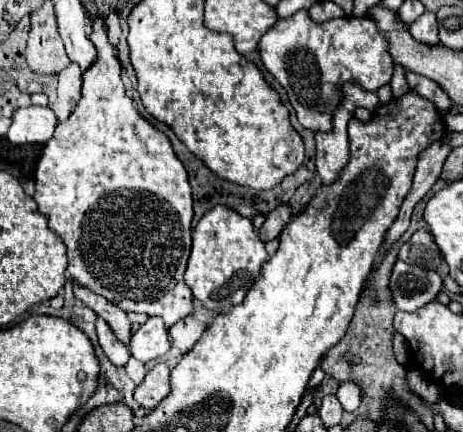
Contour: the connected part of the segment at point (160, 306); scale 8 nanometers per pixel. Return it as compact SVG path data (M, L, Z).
M99 18L93 22L91 42L99 50L99 62L83 74L83 92L69 120L55 128L51 142L45 144L43 156L35 170L35 202L47 216L49 228L59 234L67 248L67 272L91 292L105 296L125 312L161 316L165 328L191 316L193 294L183 280L191 250L193 198L187 170L175 158L171 142L155 130L127 98L121 80L121 66L107 40L107 26Z

